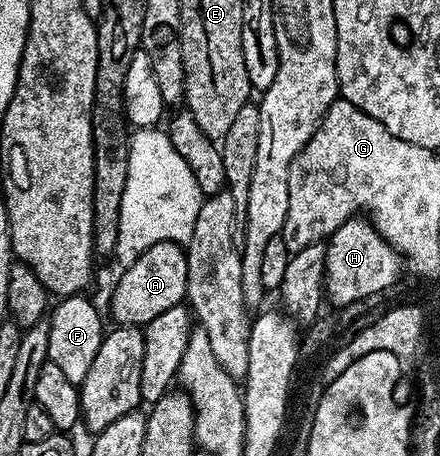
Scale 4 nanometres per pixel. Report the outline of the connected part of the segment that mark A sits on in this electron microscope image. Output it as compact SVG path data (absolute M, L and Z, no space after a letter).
M179 243L152 244L152 248L148 248L140 260L136 260L136 264L125 267L121 273L110 294L110 314L117 325L144 328L156 320L160 312L183 305L188 284L188 260L185 249Z

